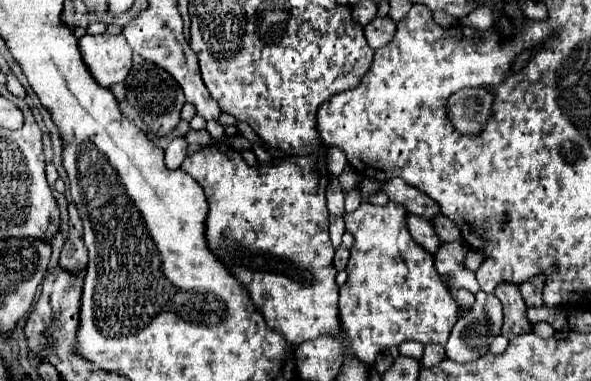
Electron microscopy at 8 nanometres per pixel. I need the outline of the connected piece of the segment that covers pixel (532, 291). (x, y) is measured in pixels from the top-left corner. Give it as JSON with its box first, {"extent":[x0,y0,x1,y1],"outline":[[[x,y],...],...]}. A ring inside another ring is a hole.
{"extent":[520,273,546,307],"outline":[[[538,273],[534,275],[532,279],[520,283],[520,291],[522,291],[522,297],[526,301],[526,305],[534,305],[534,307],[540,307],[542,305],[542,289],[546,285],[546,275],[544,273]]]}

